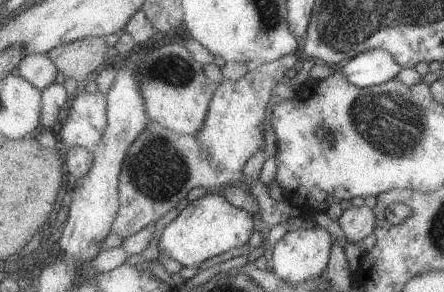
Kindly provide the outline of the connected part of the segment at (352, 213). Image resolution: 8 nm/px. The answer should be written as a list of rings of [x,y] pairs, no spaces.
[[[348,205],[339,215],[337,223],[341,227],[347,241],[356,243],[367,235],[374,233],[375,212],[367,206],[354,207]]]

